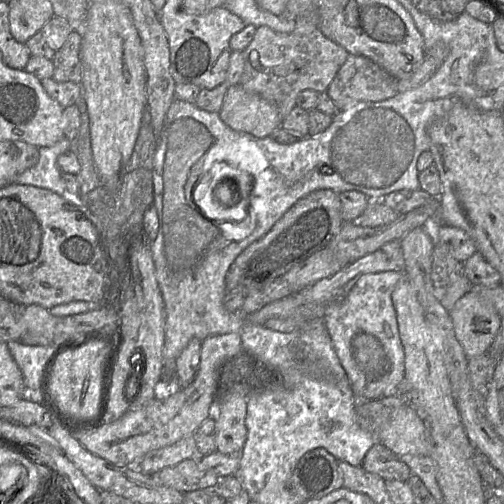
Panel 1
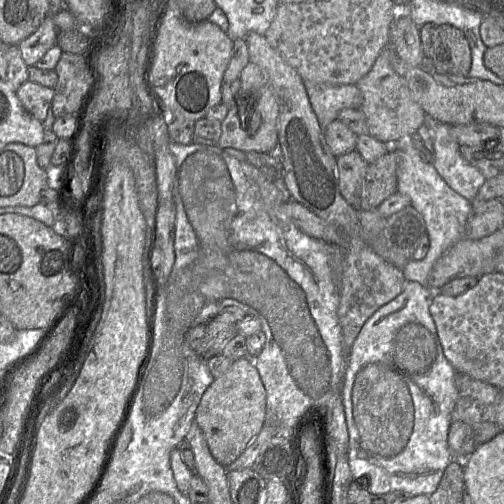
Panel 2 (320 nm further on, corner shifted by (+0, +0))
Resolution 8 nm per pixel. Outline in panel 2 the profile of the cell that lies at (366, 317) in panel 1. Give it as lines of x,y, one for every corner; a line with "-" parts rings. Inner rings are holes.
405,281
401,293
364,323
350,351
341,386
353,480
372,494
431,495
451,460
448,431
458,396
456,371
446,359
429,307
433,290

